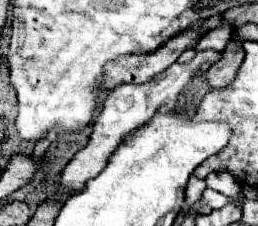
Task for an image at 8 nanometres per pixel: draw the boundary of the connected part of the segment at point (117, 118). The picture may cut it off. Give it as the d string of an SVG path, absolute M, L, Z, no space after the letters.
M200 50L194 60L190 64L178 64L174 62L168 70L164 70L160 76L154 76L150 82L144 84L120 84L116 86L104 100L104 106L100 110L100 114L94 120L92 126L92 134L88 144L76 152L76 156L66 164L66 168L62 170L62 178L60 178L60 188L56 192L80 192L86 188L86 182L96 178L108 164L108 158L116 152L116 148L122 144L122 140L134 132L136 128L148 124L148 120L152 120L152 116L158 112L160 106L166 106L168 110L172 110L178 102L180 92L192 82L194 72L202 66L202 62L216 62L218 52L214 50Z

